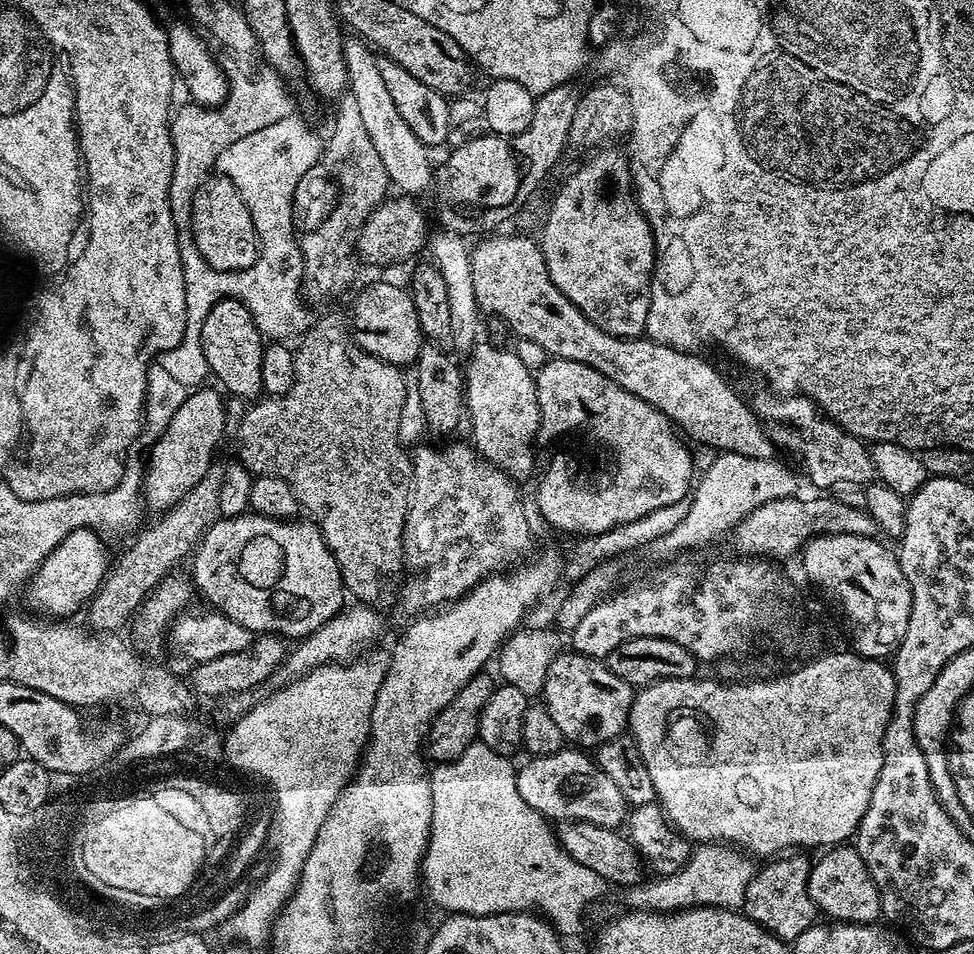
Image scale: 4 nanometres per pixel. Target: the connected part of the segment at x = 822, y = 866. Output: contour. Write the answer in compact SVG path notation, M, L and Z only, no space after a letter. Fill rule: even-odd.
M832 846L823 853L824 856L819 861L813 863L812 873L808 875L808 893L815 902L817 909L824 912L829 921L839 922L841 924L874 924L881 919L880 895L870 878L870 870L866 862L857 854L855 847L852 846Z

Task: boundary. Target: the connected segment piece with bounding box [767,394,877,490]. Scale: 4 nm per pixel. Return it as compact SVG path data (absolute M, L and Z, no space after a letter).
M795 394L776 398L768 408L767 419L777 424L780 429L774 432L775 439L785 444L792 452L800 455L804 463L804 472L816 490L824 490L836 482L852 482L867 486L877 479L876 467L871 451L865 441L851 436L845 428L840 428L821 414L813 400Z

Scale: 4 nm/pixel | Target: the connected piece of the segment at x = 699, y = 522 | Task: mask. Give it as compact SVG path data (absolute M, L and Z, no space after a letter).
M736 452L719 453L717 457L701 480L699 477L688 514L672 530L680 532L680 528L694 528L698 530L702 545L708 544L717 534L729 533L752 509L766 501L779 500L782 495L793 493L790 491L794 488L791 474L784 472L776 460L747 458Z

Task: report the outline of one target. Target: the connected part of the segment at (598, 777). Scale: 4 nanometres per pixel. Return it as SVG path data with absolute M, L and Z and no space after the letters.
M565 746L558 754L549 756L534 756L525 759L525 764L519 765L516 773L517 788L519 794L526 802L552 822L562 820L581 820L591 824L602 824L605 826L620 826L625 823L626 813L630 805L622 798L622 790L614 786L613 780L607 777L606 773L600 769L591 755L588 756L584 750L577 750L572 746Z

